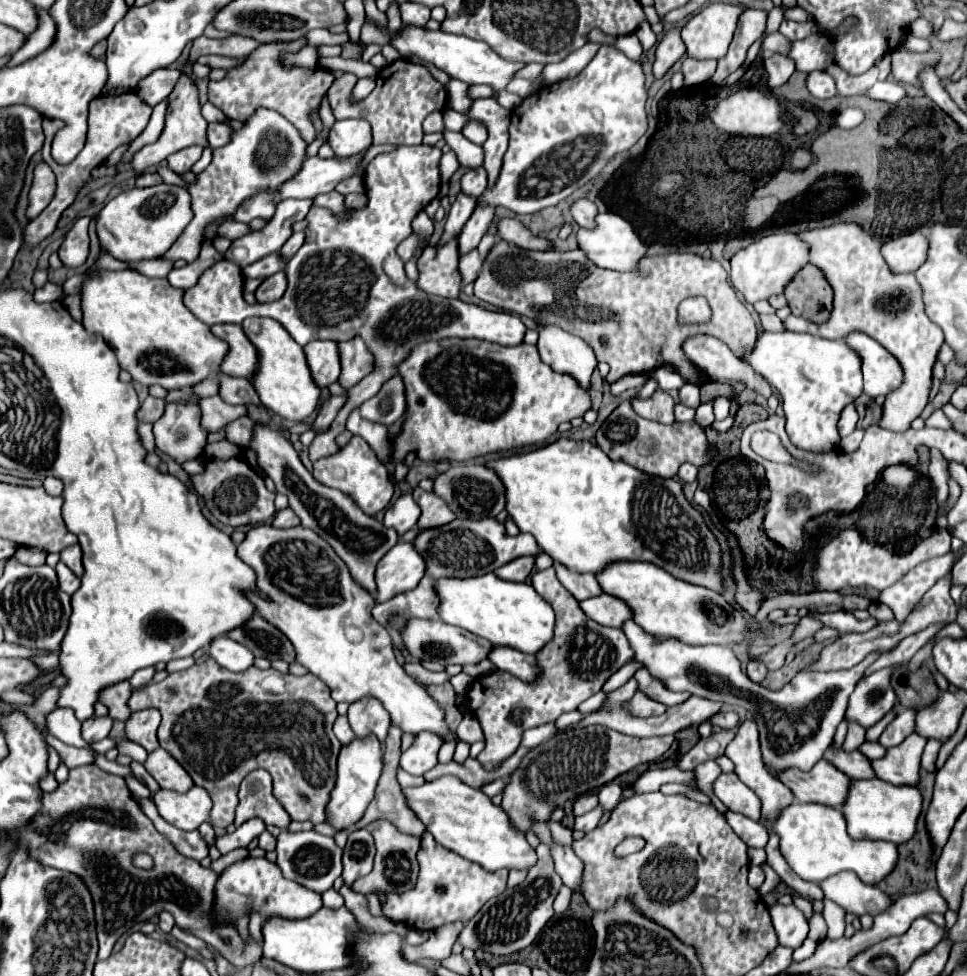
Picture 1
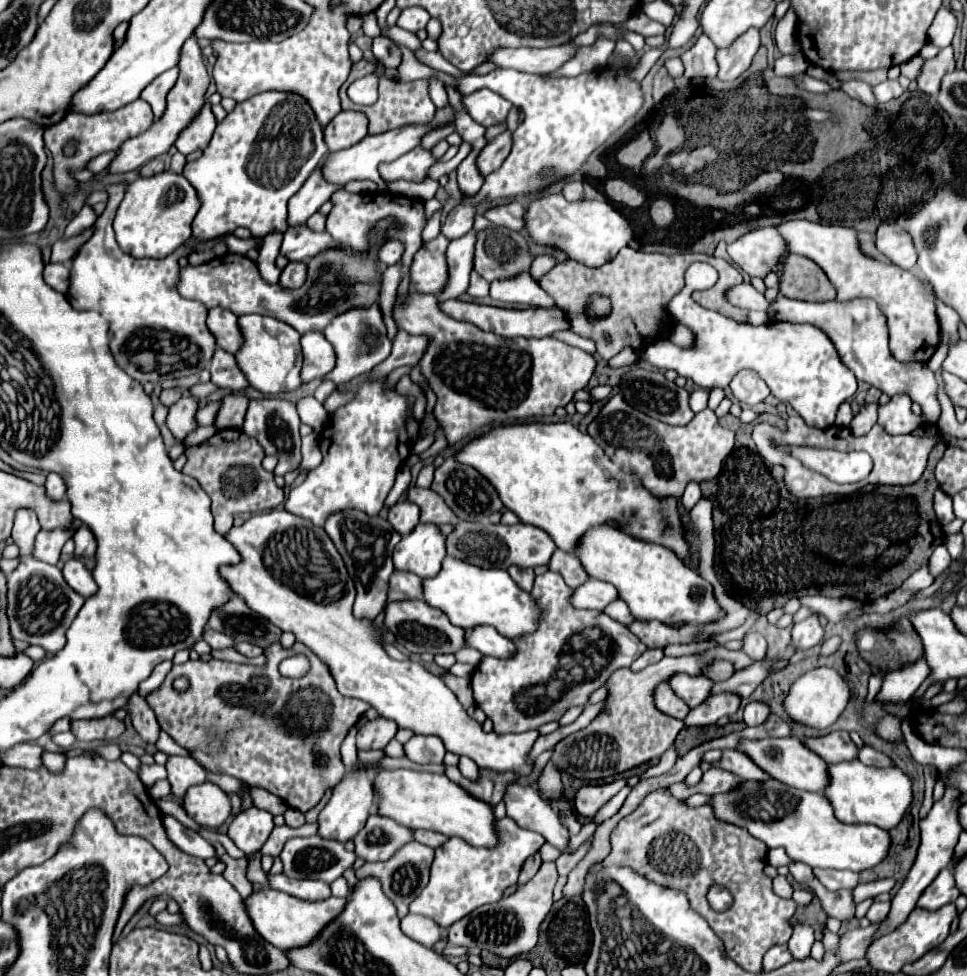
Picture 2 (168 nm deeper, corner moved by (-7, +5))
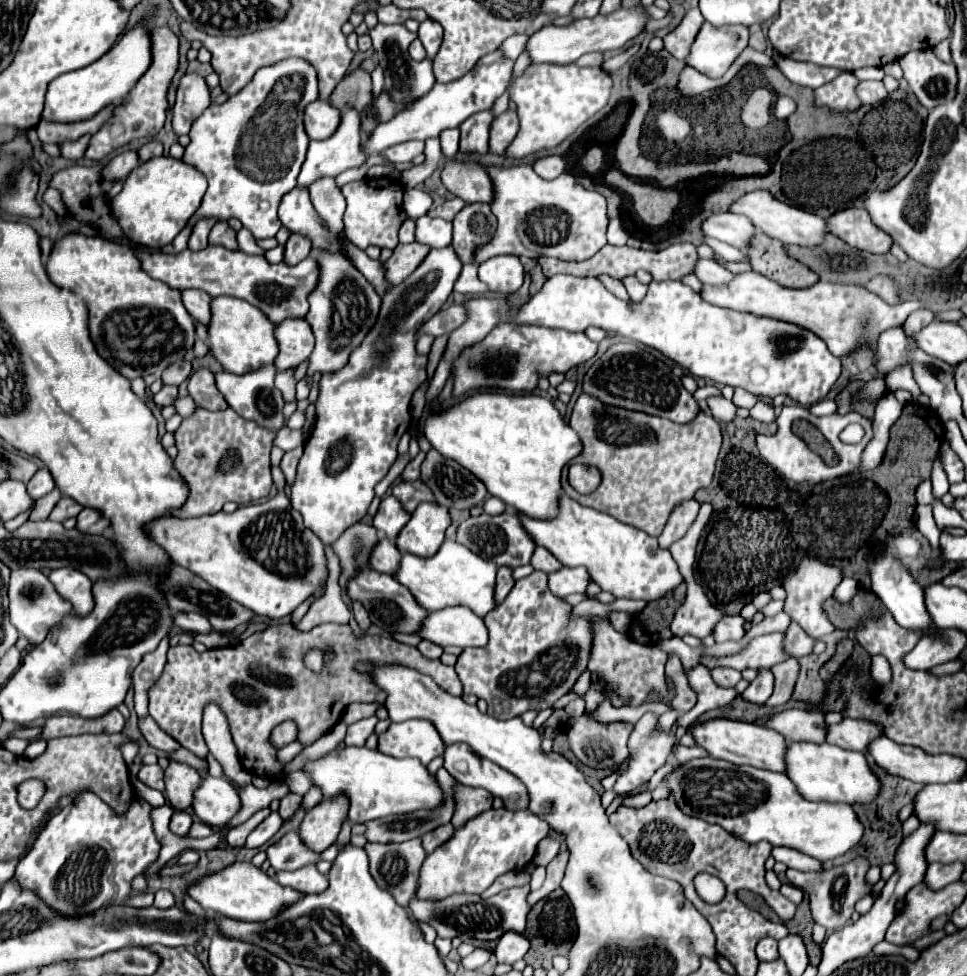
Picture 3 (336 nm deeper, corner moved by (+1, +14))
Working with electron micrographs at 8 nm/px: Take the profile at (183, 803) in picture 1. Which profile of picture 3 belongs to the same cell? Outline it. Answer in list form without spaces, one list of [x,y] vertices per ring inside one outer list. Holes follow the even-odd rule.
[[[208,776],[194,792],[196,816],[212,828],[224,828],[240,810],[240,796],[232,784],[222,778]]]

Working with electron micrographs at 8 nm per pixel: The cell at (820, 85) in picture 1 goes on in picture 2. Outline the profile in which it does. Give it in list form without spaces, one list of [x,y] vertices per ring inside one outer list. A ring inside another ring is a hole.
[[[852,79],[852,81],[842,81],[840,89],[846,91],[850,97],[862,101],[864,105],[876,107],[876,101],[874,101],[874,97],[872,97],[872,87],[870,87],[868,83],[864,83],[864,81],[854,81],[854,79]]]

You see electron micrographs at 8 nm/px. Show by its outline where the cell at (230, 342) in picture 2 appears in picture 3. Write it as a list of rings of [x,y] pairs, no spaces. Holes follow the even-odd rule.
[[[182,290],[180,292],[182,296],[182,304],[186,306],[188,314],[202,322],[202,324],[208,324],[210,322],[210,296],[202,290]]]

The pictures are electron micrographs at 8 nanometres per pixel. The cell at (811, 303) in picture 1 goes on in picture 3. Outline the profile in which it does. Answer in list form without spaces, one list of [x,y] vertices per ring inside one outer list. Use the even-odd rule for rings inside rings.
[[[756,234],[750,240],[748,262],[754,272],[788,288],[808,288],[818,282],[818,276],[810,268],[802,268],[802,264],[786,256],[782,242],[766,234]]]

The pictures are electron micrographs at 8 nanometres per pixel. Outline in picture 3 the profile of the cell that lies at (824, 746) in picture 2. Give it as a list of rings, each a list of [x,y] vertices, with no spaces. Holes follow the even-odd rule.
[[[784,710],[780,714],[770,716],[764,722],[766,728],[776,730],[788,742],[794,740],[810,740],[810,742],[824,742],[824,714],[822,712],[808,712],[808,710]]]

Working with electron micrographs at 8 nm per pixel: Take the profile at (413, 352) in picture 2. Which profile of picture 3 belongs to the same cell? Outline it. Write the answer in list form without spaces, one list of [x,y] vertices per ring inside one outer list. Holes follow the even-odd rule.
[[[460,304],[442,308],[438,314],[434,314],[422,328],[420,334],[432,334],[432,336],[442,336],[442,334],[450,334],[452,330],[460,328],[468,318],[466,308]]]

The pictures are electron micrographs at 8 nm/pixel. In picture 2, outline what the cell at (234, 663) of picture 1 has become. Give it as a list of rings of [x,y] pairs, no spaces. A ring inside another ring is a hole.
[[[206,629],[204,637],[202,637],[212,649],[234,649],[234,639],[226,633],[218,633],[218,631],[212,631],[212,629]]]

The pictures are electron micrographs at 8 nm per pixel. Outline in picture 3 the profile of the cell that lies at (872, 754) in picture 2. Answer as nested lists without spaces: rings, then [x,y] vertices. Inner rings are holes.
[[[844,718],[838,724],[826,724],[826,742],[846,750],[864,752],[870,744],[870,722]]]

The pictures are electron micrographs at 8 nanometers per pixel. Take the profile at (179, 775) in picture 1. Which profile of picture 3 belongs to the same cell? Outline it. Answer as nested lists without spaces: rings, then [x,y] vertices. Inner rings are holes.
[[[170,762],[164,772],[166,798],[174,810],[186,810],[194,802],[194,790],[200,786],[200,774],[182,762]]]

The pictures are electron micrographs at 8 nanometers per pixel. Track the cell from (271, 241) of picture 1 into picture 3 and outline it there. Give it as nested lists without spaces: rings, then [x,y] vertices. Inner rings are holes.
[[[340,108],[340,124],[336,128],[336,132],[326,138],[326,140],[310,140],[308,144],[308,154],[306,160],[302,164],[302,172],[298,176],[298,184],[302,186],[310,186],[314,180],[322,178],[322,176],[338,176],[340,172],[360,166],[366,162],[366,156],[360,148],[360,116],[356,108]]]

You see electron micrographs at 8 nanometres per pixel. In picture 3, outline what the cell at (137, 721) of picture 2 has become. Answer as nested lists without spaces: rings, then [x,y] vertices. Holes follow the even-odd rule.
[[[150,716],[146,720],[140,720],[138,726],[140,726],[140,730],[142,730],[142,734],[144,734],[144,738],[148,740],[150,746],[164,750],[164,752],[174,752],[174,750],[180,748],[180,744],[174,738],[170,738],[166,732],[162,732]]]

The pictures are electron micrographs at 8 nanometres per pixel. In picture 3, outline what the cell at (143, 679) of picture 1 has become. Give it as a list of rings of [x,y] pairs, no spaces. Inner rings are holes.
[[[168,636],[162,638],[162,642],[158,644],[158,648],[154,652],[148,652],[142,662],[136,666],[134,674],[132,674],[132,684],[134,684],[134,702],[136,702],[136,714],[138,718],[146,718],[148,716],[148,700],[146,700],[146,692],[150,688],[150,684],[154,684],[154,680],[158,680],[158,676],[162,674],[162,668],[166,664],[166,652],[168,652]]]

